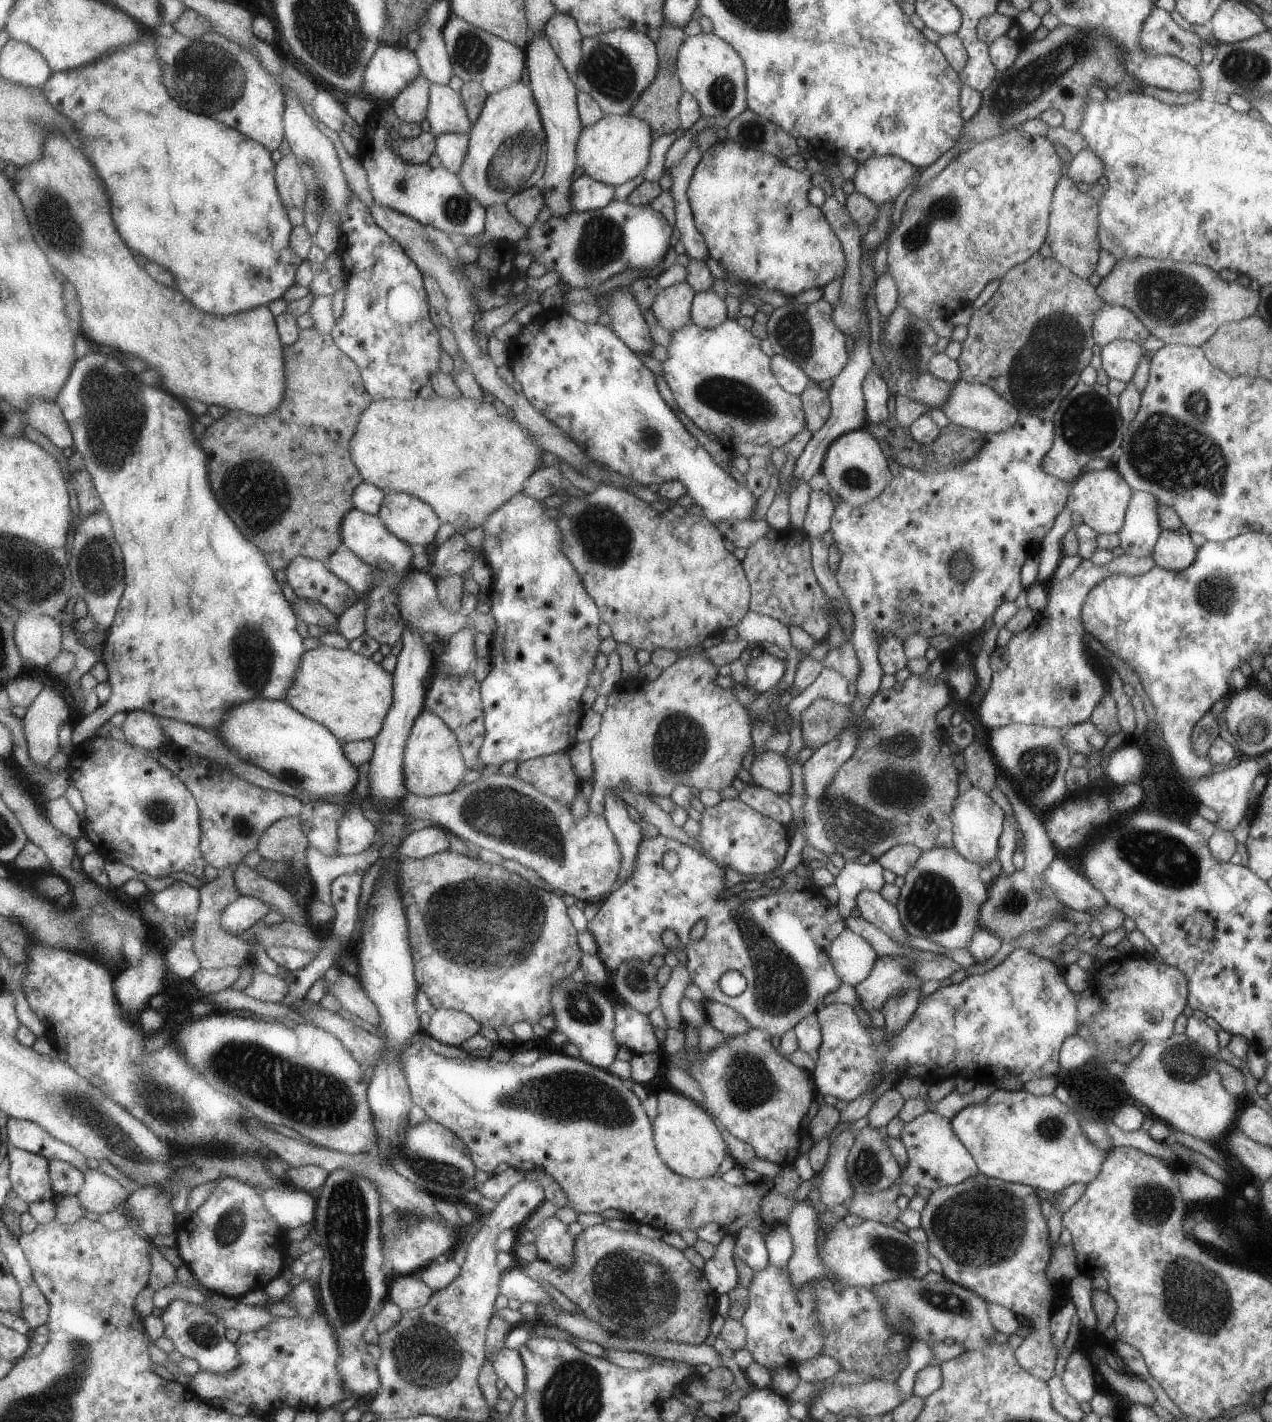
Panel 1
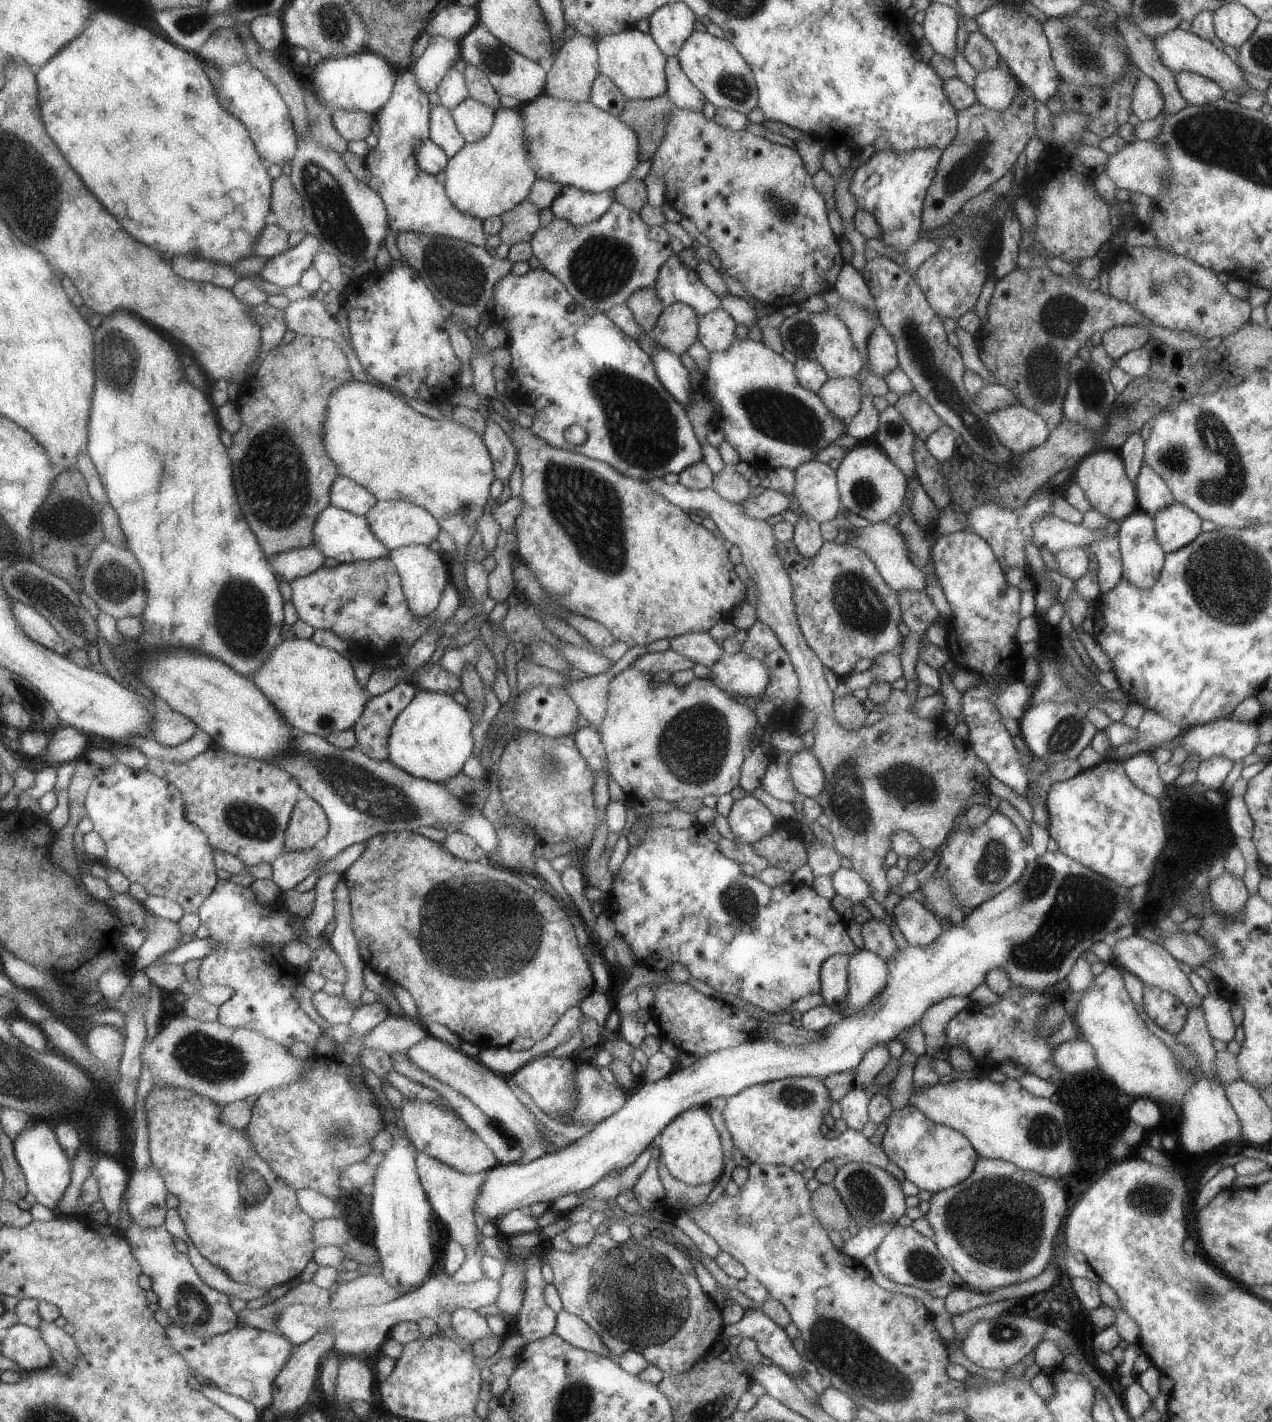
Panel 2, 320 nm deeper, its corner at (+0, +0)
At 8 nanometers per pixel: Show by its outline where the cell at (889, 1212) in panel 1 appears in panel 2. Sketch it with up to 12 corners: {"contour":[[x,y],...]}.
{"contour":[[832,1183],[820,1185],[810,1202],[827,1231],[850,1225],[849,1210]]}

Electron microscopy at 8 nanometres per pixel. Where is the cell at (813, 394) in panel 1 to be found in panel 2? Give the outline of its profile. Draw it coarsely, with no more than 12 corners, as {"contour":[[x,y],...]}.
{"contour":[[856,377],[828,379],[817,393],[849,423],[863,399]]}

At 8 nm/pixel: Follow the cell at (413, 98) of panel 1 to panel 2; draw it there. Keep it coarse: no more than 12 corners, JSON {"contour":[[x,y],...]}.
{"contour":[[434,35],[411,66],[426,94],[461,59],[458,39]]}

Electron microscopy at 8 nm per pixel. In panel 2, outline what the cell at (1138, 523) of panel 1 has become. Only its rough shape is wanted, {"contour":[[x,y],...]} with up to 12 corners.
{"contour":[[1153,515],[1119,524],[1123,577],[1150,589],[1165,565]]}

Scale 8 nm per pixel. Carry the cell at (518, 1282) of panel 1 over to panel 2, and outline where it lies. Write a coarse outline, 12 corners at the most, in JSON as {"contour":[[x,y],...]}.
{"contour":[[431,1275],[383,1305],[288,1305],[294,1346],[330,1329],[335,1349],[376,1356],[402,1321],[494,1304],[499,1281]]}

